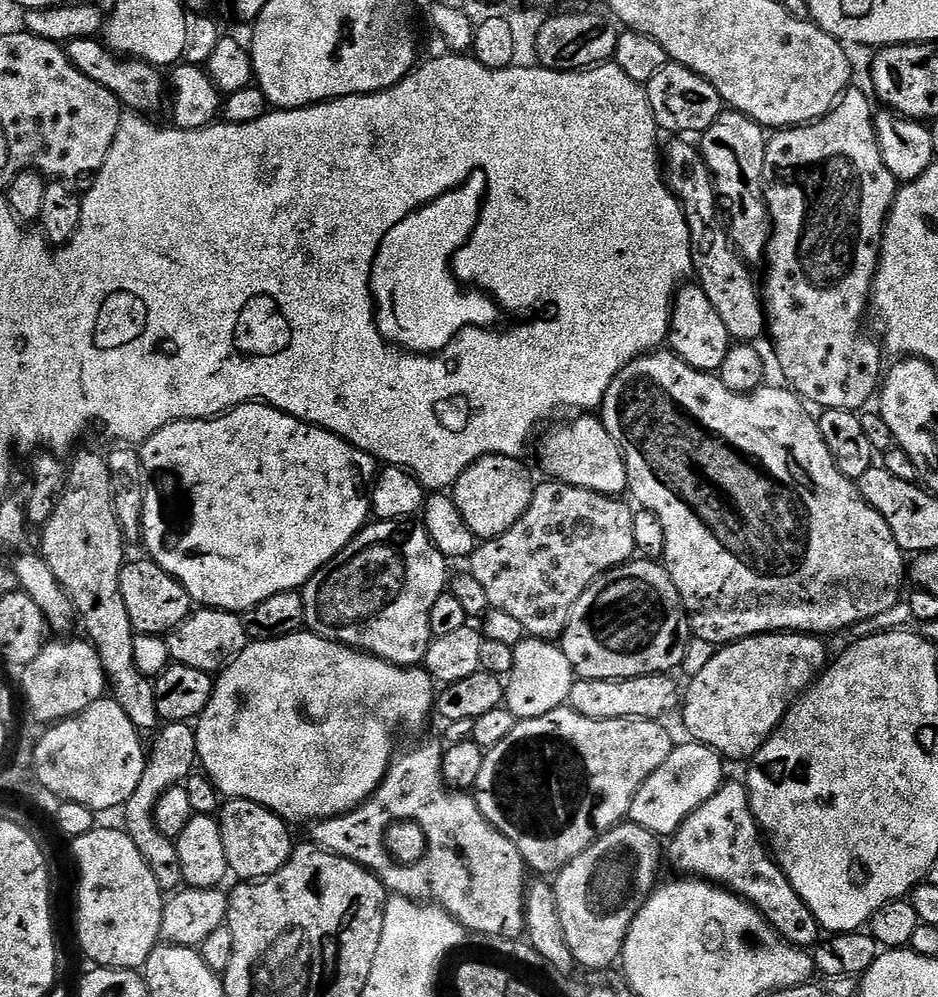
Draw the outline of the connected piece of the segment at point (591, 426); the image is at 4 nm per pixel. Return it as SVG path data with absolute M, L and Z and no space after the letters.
M580 414L577 420L565 424L553 423L548 433L540 440L540 464L545 477L561 484L589 488L603 496L619 497L628 492L628 471L624 465L624 455L620 453L618 442L606 430L603 419L592 414Z

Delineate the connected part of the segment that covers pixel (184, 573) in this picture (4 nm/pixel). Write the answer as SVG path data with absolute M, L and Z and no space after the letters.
M263 402L240 404L231 412L214 416L211 420L179 420L167 424L144 441L139 454L146 486L142 514L143 547L148 547L147 555L151 560L177 580L188 591L193 602L206 608L245 614L268 598L303 589L308 579L319 568L326 566L326 562L333 560L370 520L370 482L376 479L377 460L370 453L358 450L342 437L335 436L333 432L302 422Z

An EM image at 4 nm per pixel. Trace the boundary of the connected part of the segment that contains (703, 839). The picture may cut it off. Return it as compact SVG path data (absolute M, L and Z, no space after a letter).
M729 779L698 810L686 818L686 822L671 837L666 848L666 860L677 868L677 873L688 878L707 880L723 886L729 892L748 901L757 908L765 920L779 932L780 939L798 948L811 949L821 939L822 929L814 914L802 902L802 898L790 886L786 874L770 855L762 839L752 807L748 805L748 790L743 783Z

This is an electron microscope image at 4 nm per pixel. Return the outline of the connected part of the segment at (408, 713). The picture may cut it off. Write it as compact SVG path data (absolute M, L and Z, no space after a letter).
M299 630L289 636L275 637L273 640L252 640L244 647L242 654L238 654L238 658L231 660L224 667L224 671L215 677L210 702L199 720L195 721L198 764L203 775L212 781L221 797L228 800L249 800L270 810L275 816L281 816L285 822L293 822L292 820L315 822L342 816L359 808L384 781L388 765L392 763L394 753L397 751L396 735L399 734L400 727L405 724L408 728L420 728L427 722L428 715L433 715L432 688L434 689L434 681L423 667L401 668L398 664L380 660L377 656L369 656L367 652L348 648L345 644L327 640L307 630Z

